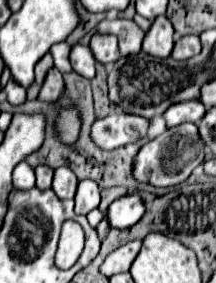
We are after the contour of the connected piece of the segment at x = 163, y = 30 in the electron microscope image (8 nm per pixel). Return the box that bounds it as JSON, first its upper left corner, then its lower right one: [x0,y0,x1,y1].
[142,16,174,58]

